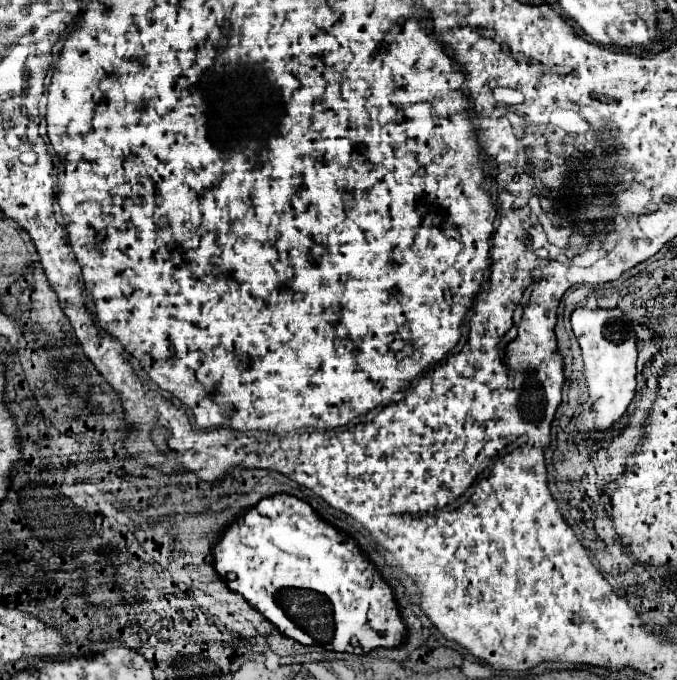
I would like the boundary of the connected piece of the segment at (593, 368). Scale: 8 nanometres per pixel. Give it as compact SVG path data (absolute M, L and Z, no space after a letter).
M579 307L571 315L573 333L581 345L583 363L585 363L585 377L589 387L589 397L593 411L597 413L595 425L597 429L611 427L629 407L635 397L637 381L635 381L635 363L637 363L637 333L629 323L627 331L627 317L619 309L587 309Z

